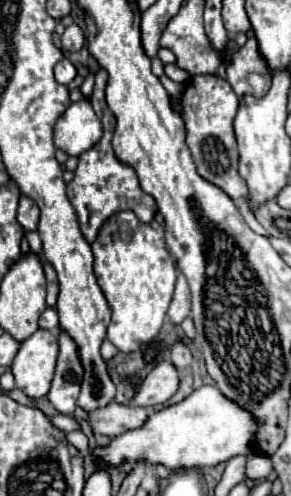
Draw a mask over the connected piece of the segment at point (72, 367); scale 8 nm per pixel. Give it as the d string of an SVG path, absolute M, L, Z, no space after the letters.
M59 333L59 359L55 369L55 379L47 395L51 405L59 413L71 415L75 411L81 379L83 379L83 367L77 355L77 345L69 335Z

